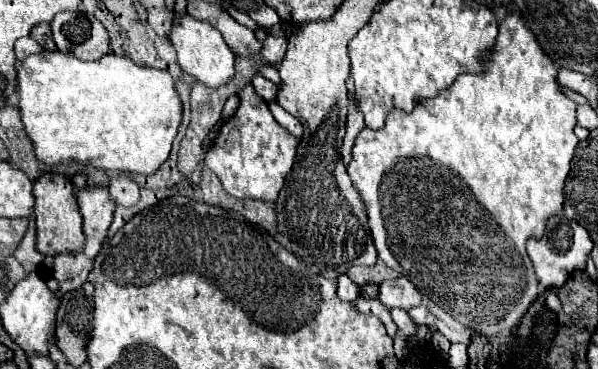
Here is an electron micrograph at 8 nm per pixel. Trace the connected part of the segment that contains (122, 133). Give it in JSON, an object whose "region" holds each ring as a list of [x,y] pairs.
{"region":[[[58,50],[28,56],[18,68],[18,88],[20,120],[36,160],[44,166],[88,164],[98,170],[150,176],[170,156],[182,120],[182,104],[174,90],[172,76],[164,70],[142,68],[130,58],[116,54],[106,54],[96,62],[84,62]]]}

